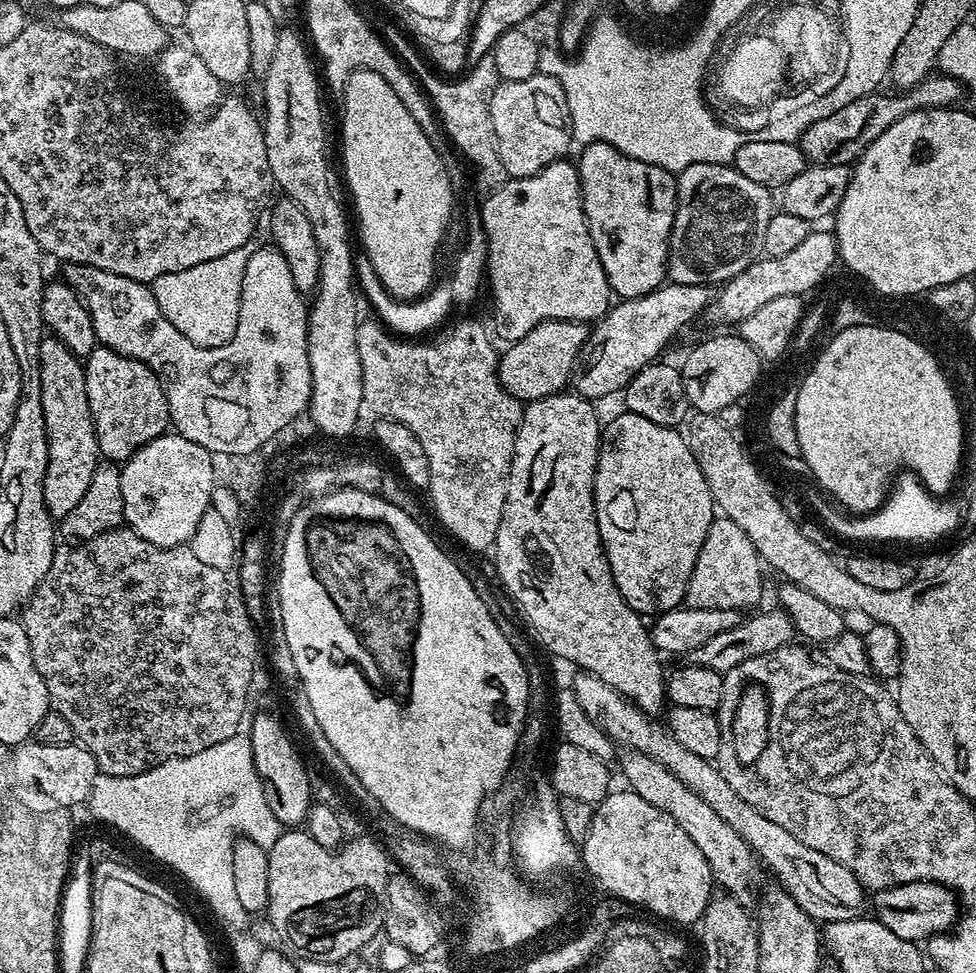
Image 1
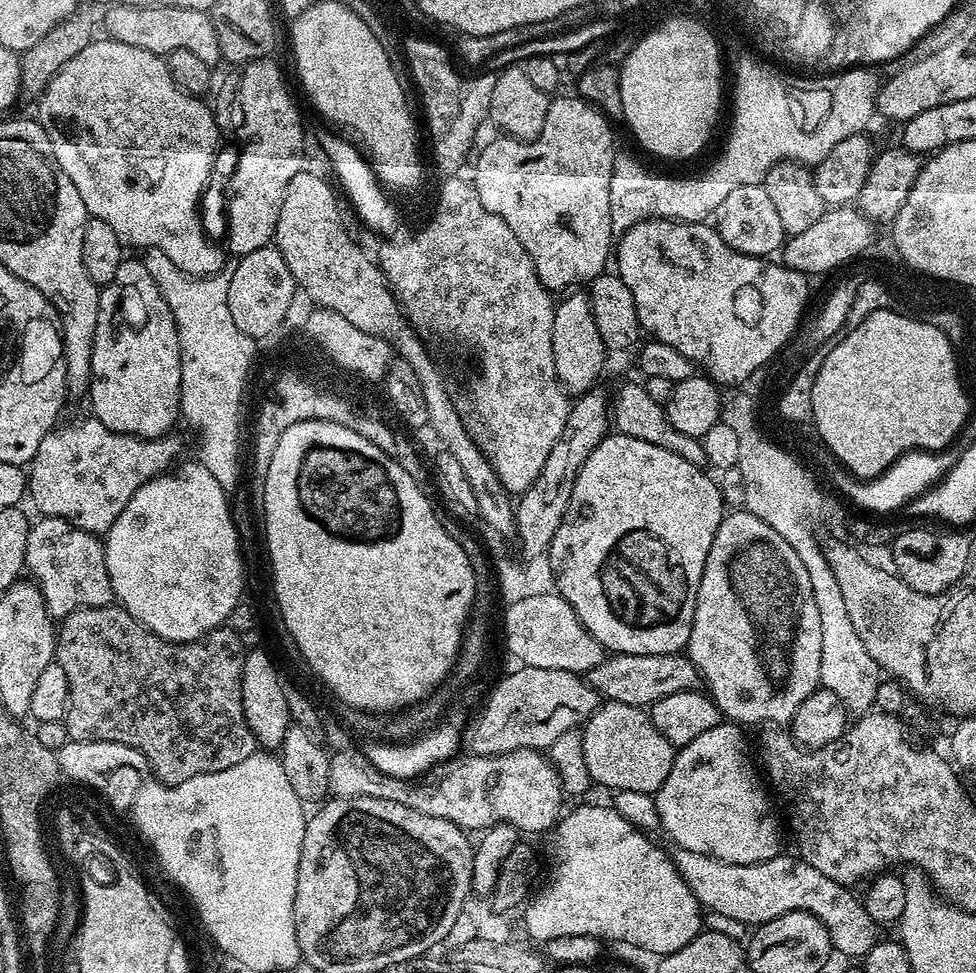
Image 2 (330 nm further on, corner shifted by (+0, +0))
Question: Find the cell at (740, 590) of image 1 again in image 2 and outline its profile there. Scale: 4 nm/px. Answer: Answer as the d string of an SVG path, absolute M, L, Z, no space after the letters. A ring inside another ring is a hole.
M739 511L725 515L714 534L710 554L706 554L686 655L703 683L708 683L707 695L718 706L721 717L740 726L784 726L796 708L821 687L822 621L806 566L802 566L802 558L794 554L790 542L753 512Z

